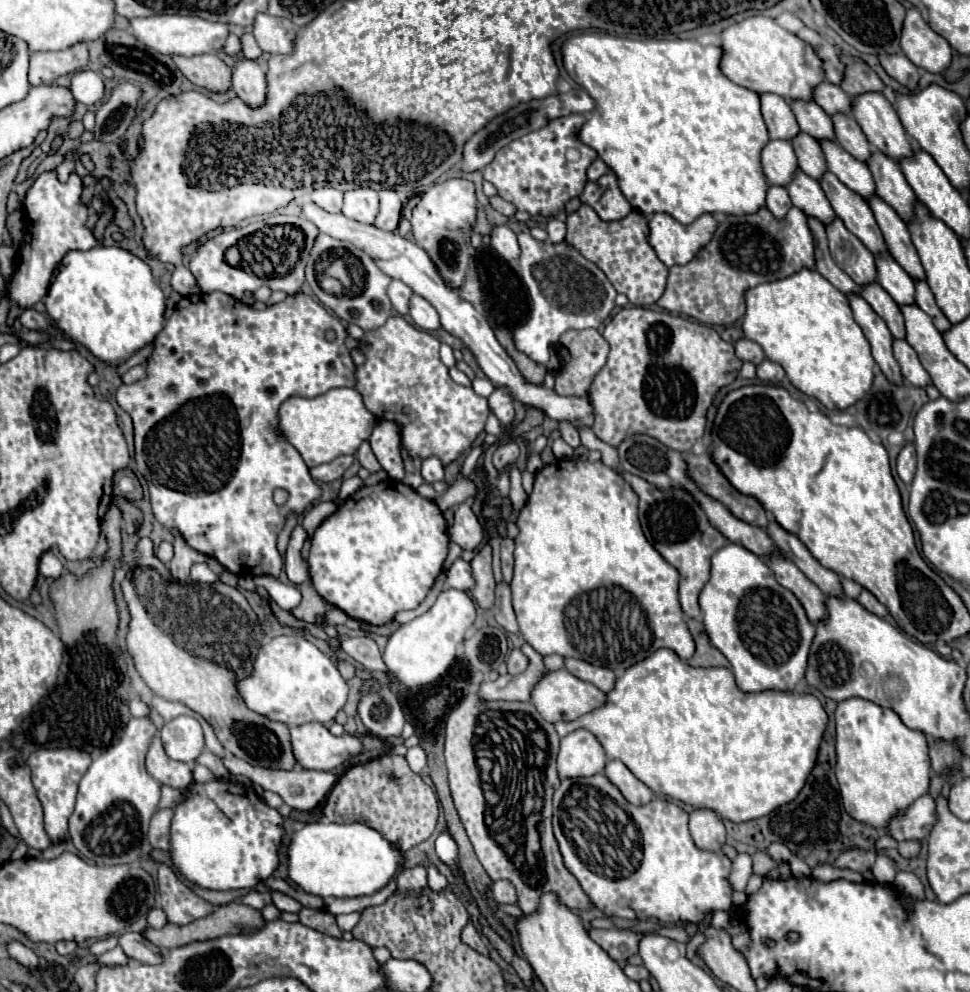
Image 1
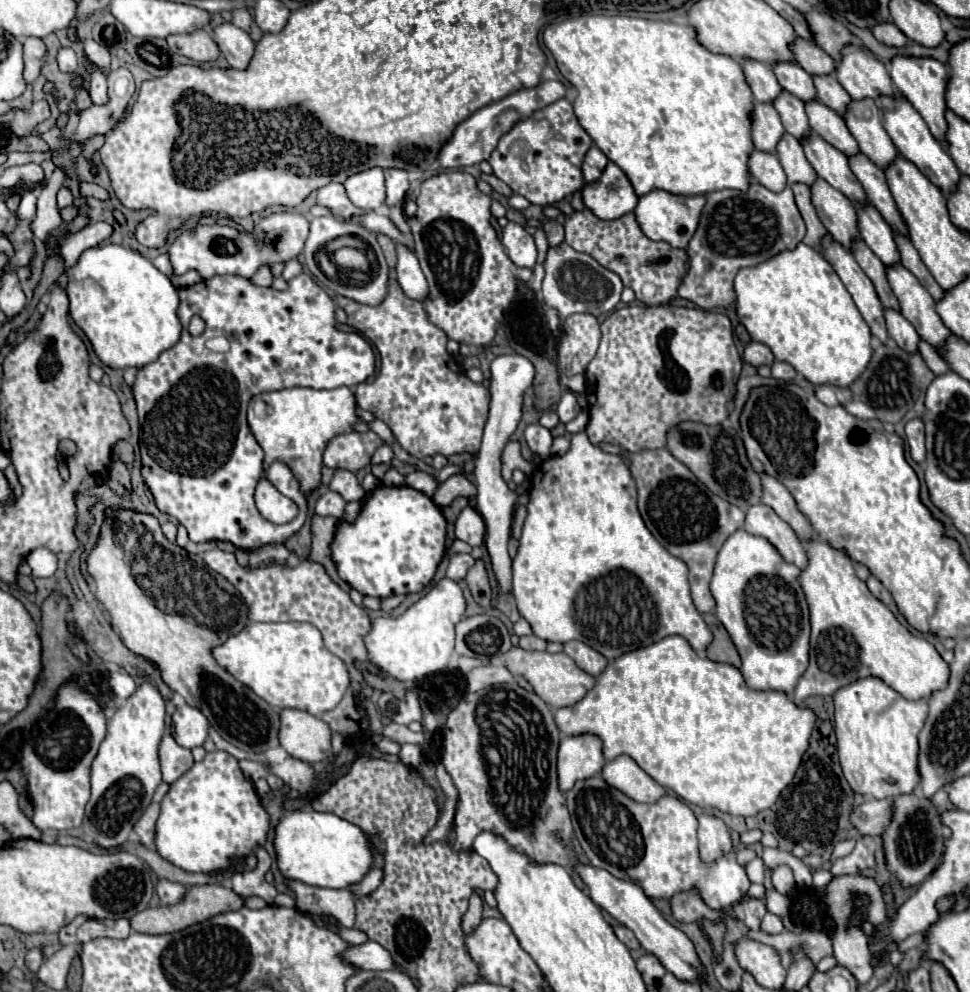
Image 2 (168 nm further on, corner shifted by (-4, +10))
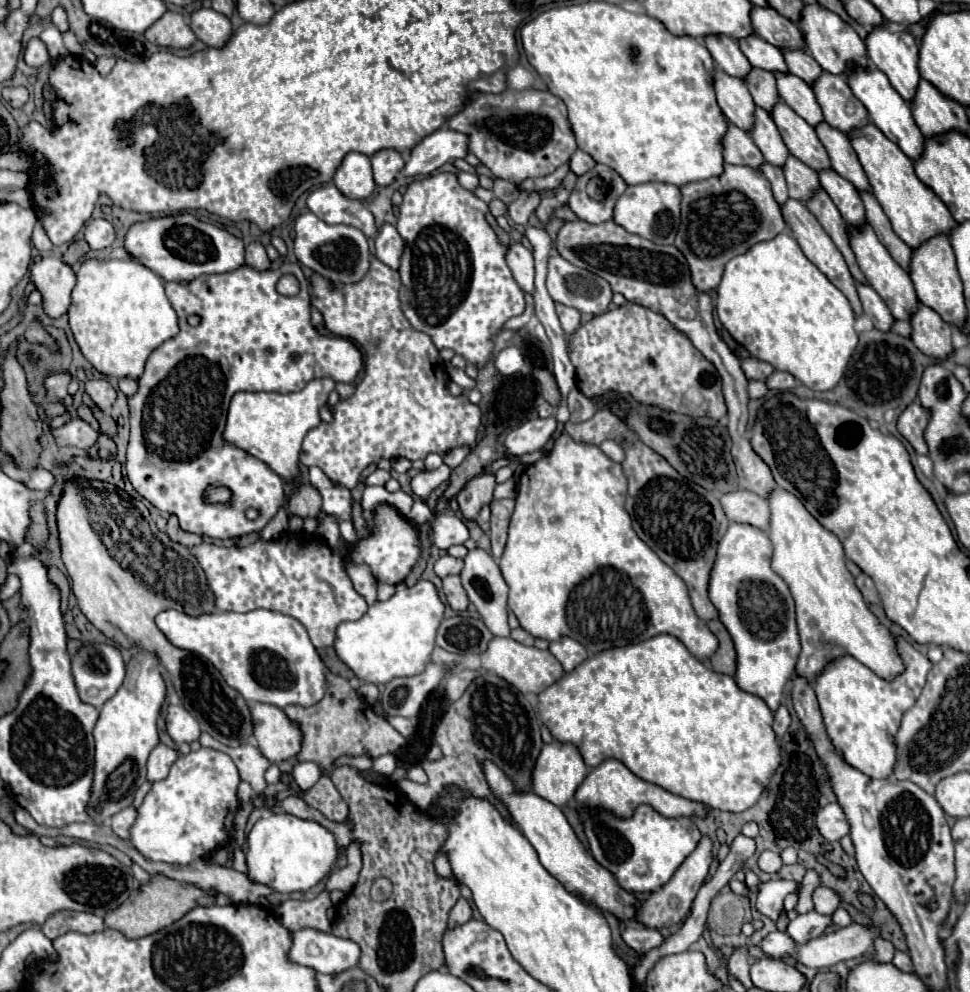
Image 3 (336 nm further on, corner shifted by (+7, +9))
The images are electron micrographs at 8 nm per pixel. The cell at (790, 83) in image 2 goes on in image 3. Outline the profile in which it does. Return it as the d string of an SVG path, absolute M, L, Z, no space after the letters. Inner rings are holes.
M753 35L751 39L741 39L739 49L745 53L749 63L757 69L769 71L769 73L787 73L787 63L783 59L783 53L777 47L771 47L767 41Z

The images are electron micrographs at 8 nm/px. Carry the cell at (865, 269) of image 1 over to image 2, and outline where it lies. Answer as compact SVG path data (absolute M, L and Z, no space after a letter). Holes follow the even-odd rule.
M816 178L810 186L812 202L818 218L826 226L826 230L846 248L852 246L852 240L860 236L856 210L852 202L836 188L832 188L826 180Z

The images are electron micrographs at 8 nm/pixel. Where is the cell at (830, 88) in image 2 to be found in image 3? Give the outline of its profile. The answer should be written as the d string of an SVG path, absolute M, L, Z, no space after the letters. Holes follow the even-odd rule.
M787 51L787 53L783 53L783 57L785 57L789 71L793 75L797 75L799 79L803 79L809 87L813 87L813 83L823 73L819 63L815 63L815 59L811 59L811 55L807 51Z

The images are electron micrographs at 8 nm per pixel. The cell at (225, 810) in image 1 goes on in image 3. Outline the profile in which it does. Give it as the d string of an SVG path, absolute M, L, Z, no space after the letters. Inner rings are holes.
M201 747L199 751L191 751L189 755L181 755L173 763L169 775L163 781L153 783L143 805L137 809L139 819L135 821L135 827L131 827L131 841L135 849L147 859L177 863L177 865L189 865L191 861L205 859L217 849L217 845L229 839L229 831L233 829L237 817L233 805L239 805L237 787L239 787L239 773L235 763L231 763L229 755L205 747Z

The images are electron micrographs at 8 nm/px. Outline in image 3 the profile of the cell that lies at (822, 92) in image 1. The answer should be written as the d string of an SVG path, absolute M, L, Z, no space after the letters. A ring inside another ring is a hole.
M753 7L751 21L755 23L755 31L761 39L775 45L781 51L799 51L805 49L805 39L801 29L791 23L789 19L783 19L775 9L767 7Z

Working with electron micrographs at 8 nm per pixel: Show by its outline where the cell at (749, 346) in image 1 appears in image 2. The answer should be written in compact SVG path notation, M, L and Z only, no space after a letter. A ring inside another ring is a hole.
M750 342L746 348L744 348L744 360L758 368L758 366L772 366L774 364L774 354L770 352L768 346L760 344L760 342Z

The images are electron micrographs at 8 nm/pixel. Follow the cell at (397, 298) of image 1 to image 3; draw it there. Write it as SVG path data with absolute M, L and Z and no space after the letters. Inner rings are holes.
M333 183L321 185L307 197L307 207L313 211L321 221L329 225L351 225L365 233L365 237L377 235L375 217L371 211L361 203L343 197Z

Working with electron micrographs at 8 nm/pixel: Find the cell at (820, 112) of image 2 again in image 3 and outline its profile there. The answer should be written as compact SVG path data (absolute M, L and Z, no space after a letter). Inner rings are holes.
M787 73L787 75L775 75L777 77L777 89L781 99L799 115L803 117L811 127L817 127L823 123L823 111L815 99L813 89L803 83L799 77Z

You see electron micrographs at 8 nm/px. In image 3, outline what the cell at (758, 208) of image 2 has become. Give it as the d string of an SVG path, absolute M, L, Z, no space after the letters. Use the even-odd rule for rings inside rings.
M725 165L721 177L705 179L703 183L687 183L681 195L681 225L675 245L685 255L691 281L699 293L713 293L719 287L729 259L785 231L785 219L779 203L775 203L771 185L763 179L763 173L759 175L759 171L751 167Z

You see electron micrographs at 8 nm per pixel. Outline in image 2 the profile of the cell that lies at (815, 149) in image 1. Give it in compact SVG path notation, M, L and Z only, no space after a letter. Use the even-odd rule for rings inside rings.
M782 90L778 98L774 98L772 106L778 110L786 132L796 136L798 140L810 132L810 124L804 112L804 102L800 98L794 98L794 94L786 94L786 90Z

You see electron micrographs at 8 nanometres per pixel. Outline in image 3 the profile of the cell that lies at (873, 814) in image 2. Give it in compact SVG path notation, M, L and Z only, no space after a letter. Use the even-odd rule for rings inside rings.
M829 803L817 813L817 829L827 841L839 841L851 833L851 825L839 803Z

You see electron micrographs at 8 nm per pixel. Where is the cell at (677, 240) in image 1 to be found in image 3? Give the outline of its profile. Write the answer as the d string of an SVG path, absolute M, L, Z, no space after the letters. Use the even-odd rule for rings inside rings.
M667 183L631 185L615 203L613 221L629 233L635 233L647 241L659 245L673 245L675 233L681 223L681 191L679 187L671 187Z

